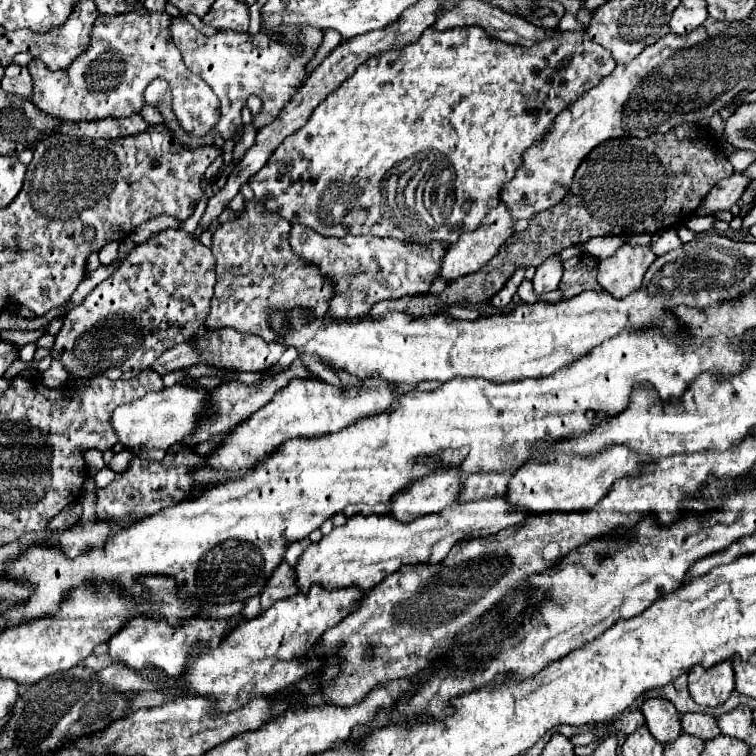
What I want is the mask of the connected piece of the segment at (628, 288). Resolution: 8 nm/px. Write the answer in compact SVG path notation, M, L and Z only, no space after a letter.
M622 245L612 257L598 265L598 283L610 295L622 299L638 289L656 255L646 245Z

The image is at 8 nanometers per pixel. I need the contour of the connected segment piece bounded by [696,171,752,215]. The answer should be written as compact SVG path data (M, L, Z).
M734 171L730 177L722 179L718 185L712 187L712 191L702 201L696 215L708 215L714 211L728 211L736 201L740 201L742 193L748 189L750 183L752 183L750 177Z

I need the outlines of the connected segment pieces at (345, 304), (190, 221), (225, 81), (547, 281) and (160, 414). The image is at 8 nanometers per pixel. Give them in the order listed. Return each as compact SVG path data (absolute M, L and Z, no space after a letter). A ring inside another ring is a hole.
M292 225L290 245L296 255L312 261L322 269L322 275L330 275L338 283L336 297L330 301L330 315L336 319L358 319L370 311L372 305L384 299L400 299L406 295L424 295L430 289L432 279L438 277L444 243L412 245L396 239L382 239L374 235L346 235L342 239L322 237L306 225Z
M204 195L196 206L193 214L186 221L182 222L180 229L184 229L186 232L192 234L198 227L199 221L207 207L207 202L208 198Z
M172 19L172 37L176 47L182 53L184 65L198 75L220 99L220 121L218 127L206 135L204 143L212 143L216 135L230 139L232 129L240 127L240 109L246 105L250 95L262 99L262 109L256 115L256 129L260 131L272 123L284 105L294 97L294 93L306 83L306 65L316 55L322 45L322 29L302 27L302 29L284 29L280 35L258 31L254 37L250 33L218 31L212 37L198 33L186 19Z
M550 255L538 269L536 269L536 275L532 279L532 285L534 285L534 291L538 295L542 293L548 293L548 291L554 291L558 289L558 283L562 279L562 273L564 273L564 267L562 267L562 261L558 255Z
M174 385L166 387L160 393L150 393L134 403L118 407L112 415L112 427L116 429L120 443L124 443L130 451L148 461L162 461L172 445L184 443L184 439L196 431L198 421L208 411L208 403L210 395L206 391L198 391L186 385Z

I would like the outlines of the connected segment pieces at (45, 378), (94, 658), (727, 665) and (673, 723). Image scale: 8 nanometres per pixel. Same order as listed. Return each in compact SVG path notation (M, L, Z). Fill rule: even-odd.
M54 359L52 365L40 375L40 377L42 377L42 383L44 383L46 387L62 387L62 385L68 381L68 377L70 377L70 373L64 371L64 369L66 369L66 367L64 367L58 359Z
M90 655L90 657L84 661L84 665L90 667L90 669L94 669L94 671L104 669L104 667L108 667L110 663L112 663L112 661L110 661L108 655Z
M726 659L710 669L694 667L688 673L688 691L692 699L702 707L722 705L734 691L732 661Z
M648 697L642 705L642 713L646 717L646 727L662 745L676 741L682 733L680 713L666 699Z

